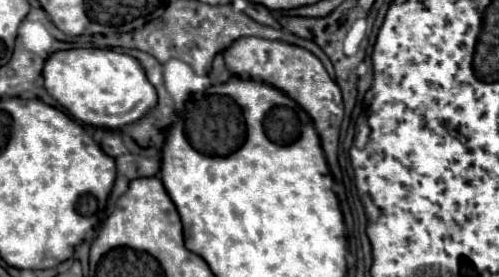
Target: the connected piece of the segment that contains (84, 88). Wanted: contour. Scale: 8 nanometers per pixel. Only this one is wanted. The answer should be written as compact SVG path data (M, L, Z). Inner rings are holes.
M77 48L57 51L43 69L47 93L75 119L115 131L143 119L157 105L157 91L149 83L141 63L110 48Z

